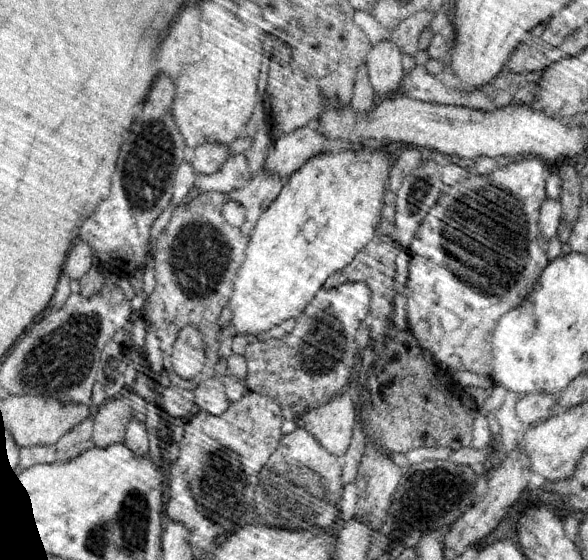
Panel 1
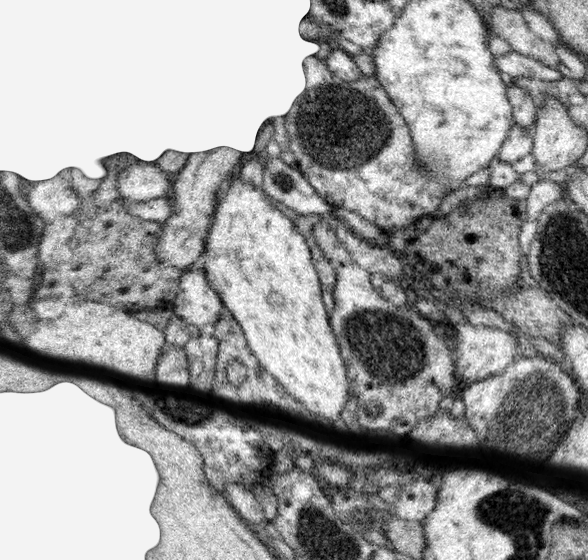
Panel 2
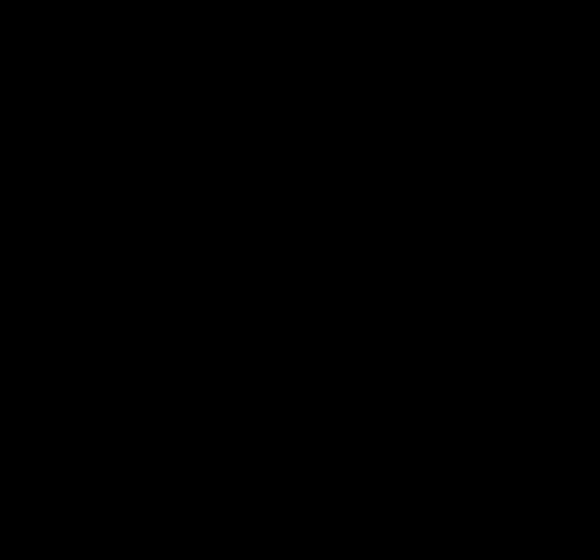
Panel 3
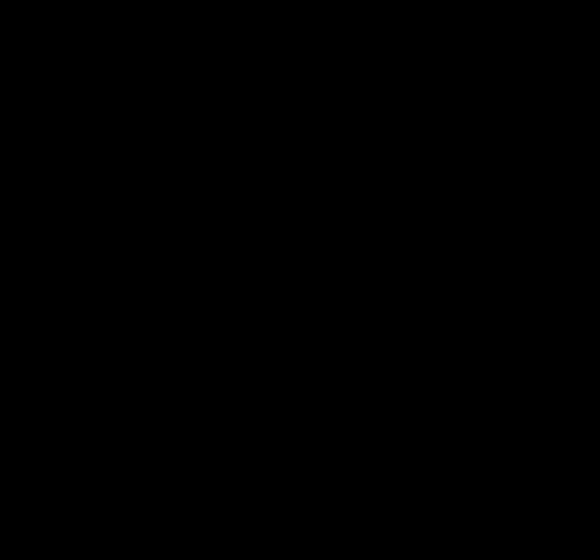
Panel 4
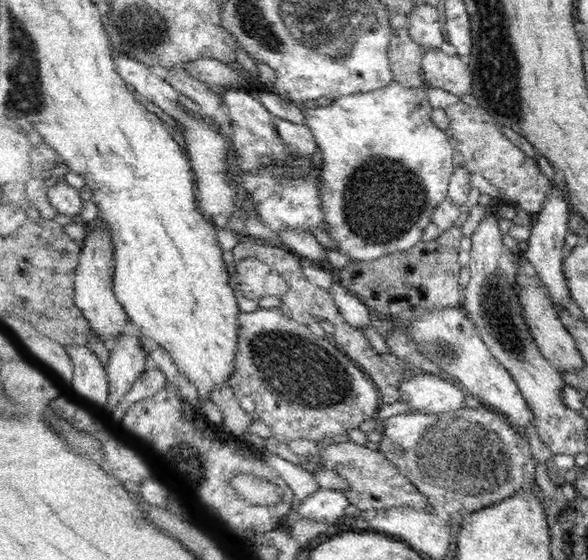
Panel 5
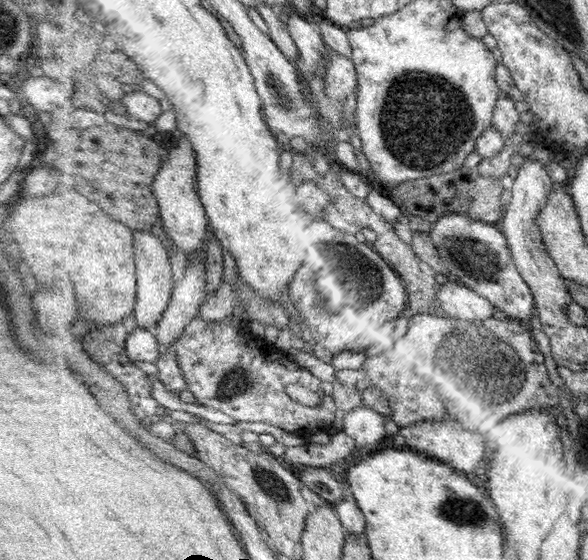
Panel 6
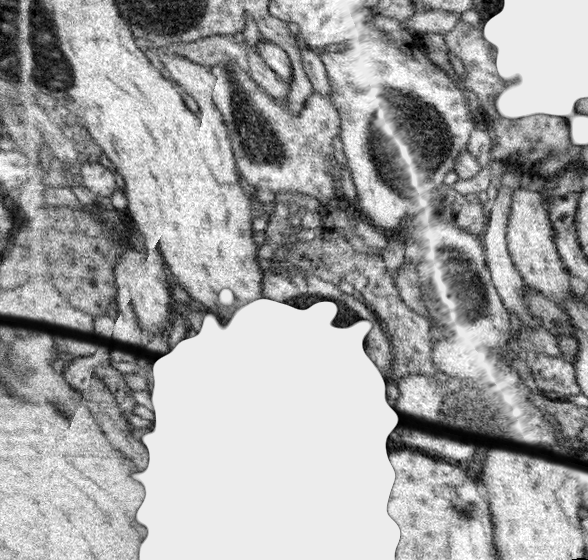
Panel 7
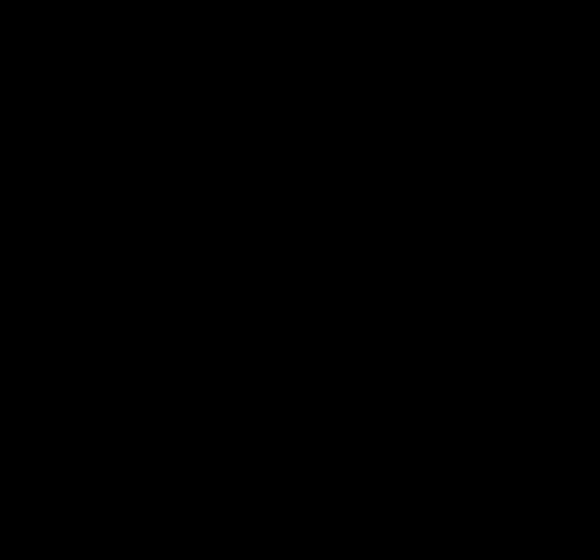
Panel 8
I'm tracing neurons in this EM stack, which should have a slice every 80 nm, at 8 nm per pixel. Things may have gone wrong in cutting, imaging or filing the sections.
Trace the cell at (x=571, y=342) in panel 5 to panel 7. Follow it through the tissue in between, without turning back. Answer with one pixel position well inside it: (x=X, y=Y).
(x=530, y=235)

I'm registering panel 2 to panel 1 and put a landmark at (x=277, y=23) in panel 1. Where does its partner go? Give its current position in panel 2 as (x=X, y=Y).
(x=69, y=287)

